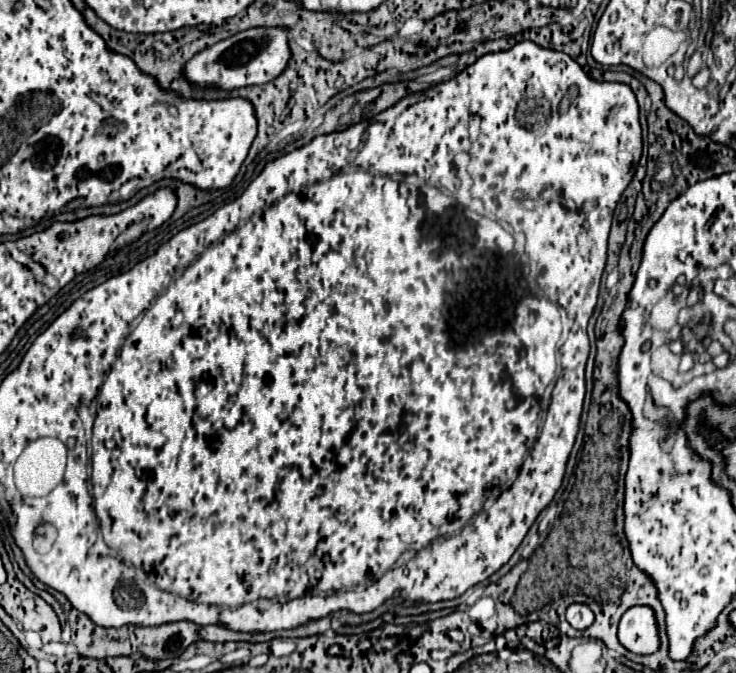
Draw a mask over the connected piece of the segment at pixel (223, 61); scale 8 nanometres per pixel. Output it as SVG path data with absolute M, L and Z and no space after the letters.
M255 27L223 39L209 49L203 49L185 63L185 69L181 73L195 87L219 87L223 91L231 91L273 81L287 67L289 55L291 53L285 27Z

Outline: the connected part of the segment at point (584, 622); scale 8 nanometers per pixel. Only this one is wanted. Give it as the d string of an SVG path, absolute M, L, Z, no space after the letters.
M573 603L567 607L567 621L573 629L587 629L593 623L593 611L583 603Z

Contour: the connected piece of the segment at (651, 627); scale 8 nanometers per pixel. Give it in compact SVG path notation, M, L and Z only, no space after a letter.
M631 607L619 623L619 643L631 653L649 655L659 647L657 623L649 607Z

